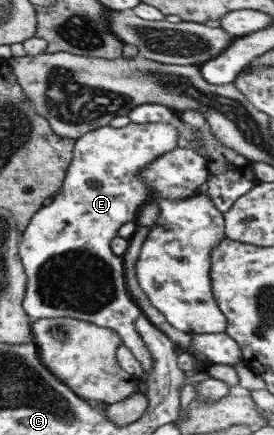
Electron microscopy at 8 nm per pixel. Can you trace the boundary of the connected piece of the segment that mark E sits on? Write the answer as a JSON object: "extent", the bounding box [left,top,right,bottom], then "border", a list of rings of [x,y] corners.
{"extent":[17,122,178,377],"border":[[[130,122],[126,127],[113,128],[109,125],[104,127],[96,128],[95,130],[89,131],[79,138],[74,140],[73,146],[73,157],[69,166],[67,166],[67,171],[62,181],[61,187],[52,195],[51,199],[48,200],[43,206],[41,206],[29,220],[25,230],[21,232],[18,238],[17,244],[17,255],[19,255],[19,262],[23,267],[23,272],[25,272],[26,284],[25,291],[23,292],[23,300],[21,300],[23,311],[27,317],[31,317],[31,321],[41,318],[54,318],[54,317],[66,317],[71,319],[79,319],[81,321],[88,321],[97,325],[97,327],[106,327],[107,329],[113,330],[118,334],[120,339],[123,341],[123,345],[129,349],[133,354],[133,357],[141,363],[141,374],[138,377],[145,377],[149,375],[149,370],[151,370],[151,357],[145,345],[143,345],[143,339],[137,335],[135,331],[135,318],[139,316],[140,309],[134,304],[133,300],[130,298],[126,292],[124,273],[122,267],[122,256],[113,255],[110,249],[111,239],[118,235],[118,229],[123,225],[123,223],[129,223],[129,221],[134,221],[135,217],[141,206],[149,203],[151,199],[151,194],[147,191],[147,184],[141,180],[139,176],[139,171],[143,167],[147,167],[147,163],[155,161],[159,155],[167,153],[172,149],[177,147],[175,142],[178,137],[177,126],[171,126],[165,123],[145,123],[137,124]]]}

